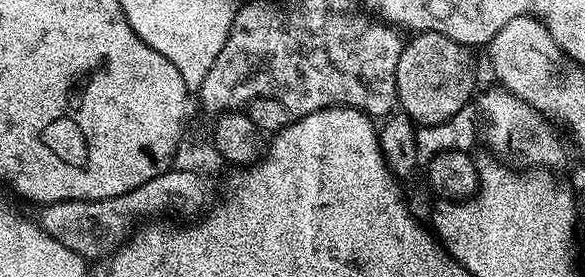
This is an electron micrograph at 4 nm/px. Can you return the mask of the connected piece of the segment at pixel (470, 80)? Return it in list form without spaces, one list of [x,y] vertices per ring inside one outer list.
[[[419,31],[403,45],[396,80],[401,111],[420,126],[448,121],[471,103],[476,89],[476,70],[471,51],[436,32]]]

